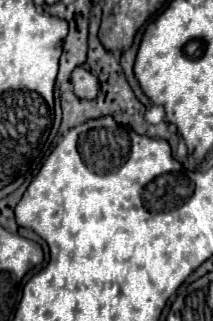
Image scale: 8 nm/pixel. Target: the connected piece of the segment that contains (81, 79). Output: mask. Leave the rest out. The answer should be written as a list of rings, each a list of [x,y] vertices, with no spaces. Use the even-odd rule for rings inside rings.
[[[82,66],[76,68],[76,70],[72,72],[70,82],[72,82],[72,86],[74,86],[74,94],[76,94],[78,98],[82,98],[82,100],[94,100],[94,98],[98,96],[98,90],[100,90],[98,78],[96,78],[90,70],[86,70],[86,68],[82,68]]]

